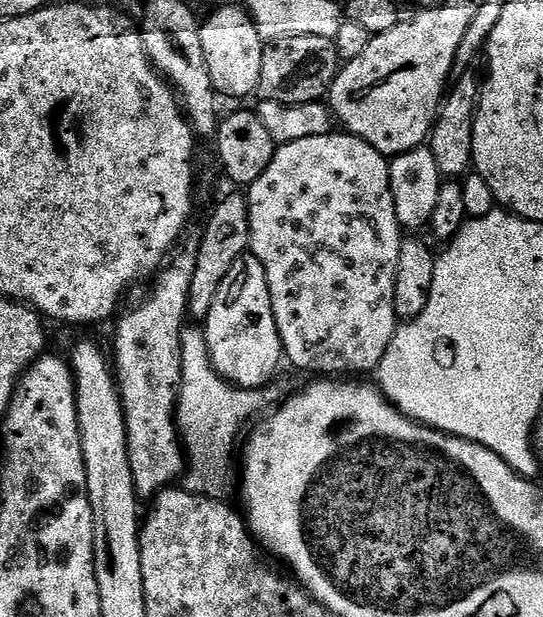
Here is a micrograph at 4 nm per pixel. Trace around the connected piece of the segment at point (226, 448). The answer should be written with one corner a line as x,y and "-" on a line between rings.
189,326
181,334
181,361
185,367
184,379
207,380
207,386
197,390
197,416
176,417
180,439
187,449
187,470
192,476
188,487
197,496
225,498
229,492
229,463
233,460
233,447
237,444
237,435
241,427
252,416
260,417
282,403
283,395
274,386
264,388
235,388
222,376
214,374
213,363
209,357
209,347
205,333
200,327

